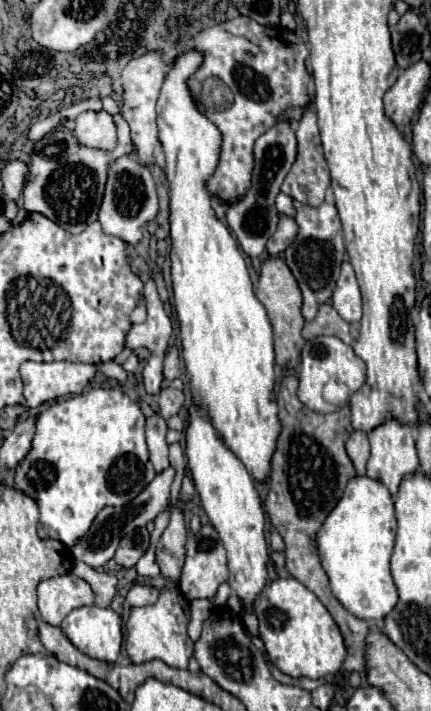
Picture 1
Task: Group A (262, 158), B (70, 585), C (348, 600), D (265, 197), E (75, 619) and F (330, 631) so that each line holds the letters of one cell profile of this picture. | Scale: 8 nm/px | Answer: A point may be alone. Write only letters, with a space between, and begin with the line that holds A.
A D
B
C
E
F

